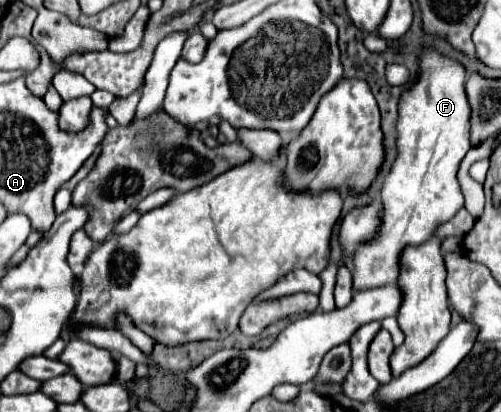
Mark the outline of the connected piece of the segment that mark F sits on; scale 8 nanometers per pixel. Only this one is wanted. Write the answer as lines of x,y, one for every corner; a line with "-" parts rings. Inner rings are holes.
426,50
420,58
420,78
410,86
400,98
400,118
398,118
398,160
394,162
380,196
380,228
374,238
362,242
354,254
354,290
370,290
386,286
398,280
400,254
408,246
418,246
436,234
436,226
450,220
462,206
464,196
456,178
460,160
472,148
468,136
468,98
466,98
466,70
456,60
440,56
436,50

